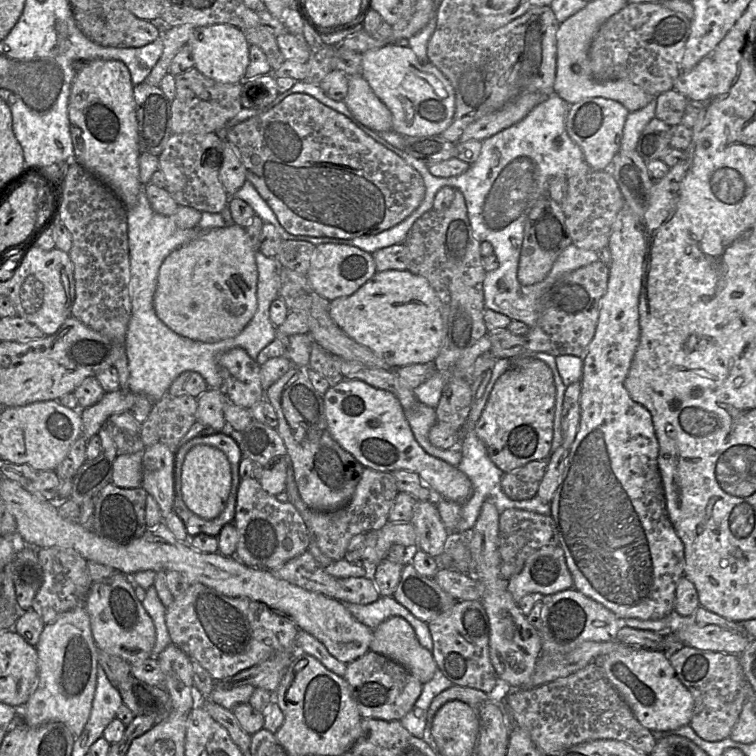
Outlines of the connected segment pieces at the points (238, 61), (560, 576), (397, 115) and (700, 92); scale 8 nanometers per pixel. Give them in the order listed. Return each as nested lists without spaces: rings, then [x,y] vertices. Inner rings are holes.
[[[230,24],[196,27],[187,44],[192,51],[195,68],[219,83],[238,83],[245,79],[249,65],[249,46],[243,31]]]
[[[560,545],[534,551],[522,570],[507,580],[507,590],[516,603],[528,593],[548,596],[572,587],[573,578]]]
[[[387,44],[362,54],[362,76],[392,114],[392,131],[401,136],[440,135],[455,114],[455,93],[430,62],[421,62],[410,47]]]
[[[707,56],[690,71],[679,73],[674,90],[690,101],[705,103],[712,96],[716,84],[714,62],[711,56]]]

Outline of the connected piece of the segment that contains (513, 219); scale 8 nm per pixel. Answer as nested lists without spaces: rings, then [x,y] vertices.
[[[297,81],[292,88],[283,93],[279,93],[274,101],[263,108],[248,109],[242,107],[242,109],[227,122],[225,127],[214,133],[222,138],[224,135],[226,136],[227,131],[231,127],[253,116],[267,112],[284,98],[294,93],[308,94],[325,106],[343,114],[366,135],[413,167],[423,178],[425,196],[420,206],[401,223],[374,236],[361,236],[353,239],[311,237],[288,233],[281,226],[275,213],[260,196],[253,184],[246,180],[242,187],[233,196],[230,196],[230,198],[236,197],[248,203],[253,208],[255,214],[258,215],[264,223],[271,223],[274,225],[283,240],[301,240],[310,242],[315,246],[326,243],[343,244],[373,254],[373,252],[381,248],[404,242],[408,231],[415,221],[424,213],[432,209],[437,191],[445,186],[452,187],[453,189],[459,190],[465,198],[467,215],[474,238],[480,243],[485,241],[491,243],[493,246],[493,254],[498,260],[498,267],[493,271],[486,272],[483,281],[485,308],[504,314],[511,320],[524,322],[529,328],[532,327],[537,320],[539,300],[542,295],[562,274],[599,260],[597,252],[582,249],[570,243],[559,254],[552,268],[542,281],[533,285],[524,286],[519,283],[517,278],[525,222],[529,212],[539,198],[548,194],[548,186],[551,178],[554,176],[563,176],[569,179],[594,171],[586,163],[580,147],[571,140],[567,133],[565,123],[570,105],[557,94],[550,95],[545,101],[534,107],[529,114],[518,123],[483,140],[480,156],[470,165],[468,170],[461,175],[448,178],[433,176],[429,172],[426,164],[422,161],[392,146],[381,138],[378,133],[359,122],[343,101],[337,102],[332,100],[324,94],[318,84],[311,84],[305,81]]]

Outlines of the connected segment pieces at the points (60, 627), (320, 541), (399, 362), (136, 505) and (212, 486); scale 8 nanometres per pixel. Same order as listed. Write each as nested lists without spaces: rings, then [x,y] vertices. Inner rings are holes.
[[[85,607],[64,612],[46,624],[35,647],[38,654],[38,683],[19,712],[30,727],[50,721],[61,722],[76,738],[82,733],[90,716],[99,666],[99,649]]]
[[[286,454],[288,477],[286,476],[286,489],[288,502],[291,503],[302,517],[311,538],[315,541],[320,551],[333,562],[344,559],[347,546],[351,538],[366,531],[378,531],[387,522],[389,512],[399,493],[395,478],[390,472],[379,472],[364,468],[360,480],[349,503],[342,508],[330,512],[319,512],[310,509],[301,499],[294,480],[294,471],[291,459]]]
[[[409,270],[376,272],[352,295],[330,301],[329,314],[346,335],[373,351],[390,369],[433,364],[444,340],[439,298],[427,279]]]
[[[107,484],[95,498],[93,531],[117,544],[128,544],[141,537],[147,530],[145,520],[146,498],[148,493],[140,486],[133,489]]]
[[[207,445],[193,447],[185,456],[181,469],[181,493],[185,505],[203,519],[214,519],[226,506],[231,490],[231,467],[226,455]]]

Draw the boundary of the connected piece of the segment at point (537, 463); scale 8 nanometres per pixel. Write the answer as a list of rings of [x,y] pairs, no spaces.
[[[546,459],[533,460],[510,472],[503,473],[501,488],[513,500],[533,498],[547,468]]]

